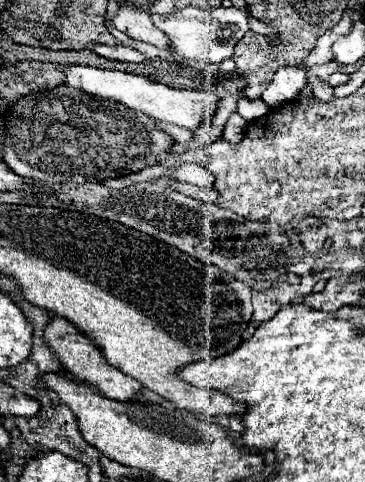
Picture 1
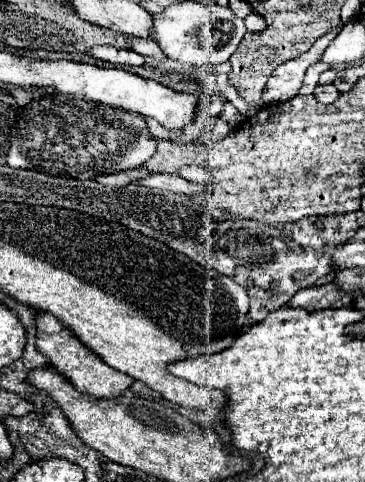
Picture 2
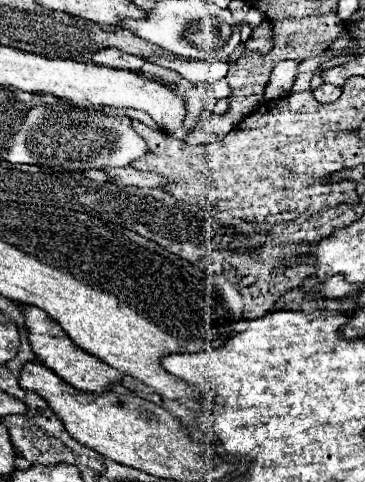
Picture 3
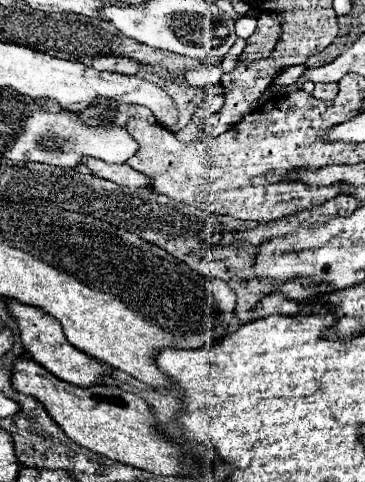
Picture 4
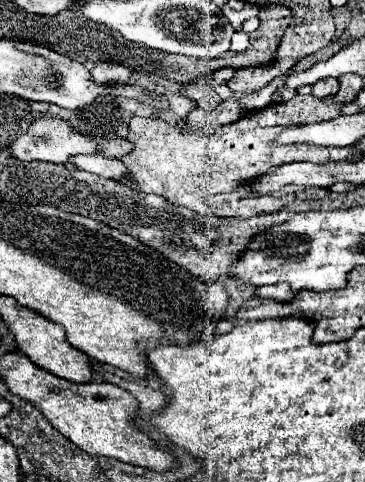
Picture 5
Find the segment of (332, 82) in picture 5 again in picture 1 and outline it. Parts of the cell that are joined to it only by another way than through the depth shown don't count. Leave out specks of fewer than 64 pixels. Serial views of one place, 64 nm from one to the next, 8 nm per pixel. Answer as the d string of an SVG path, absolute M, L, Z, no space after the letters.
M318 84L318 86L314 86L312 90L314 90L314 96L316 96L318 100L322 100L322 102L330 102L330 100L334 98L334 88L328 86L328 84Z

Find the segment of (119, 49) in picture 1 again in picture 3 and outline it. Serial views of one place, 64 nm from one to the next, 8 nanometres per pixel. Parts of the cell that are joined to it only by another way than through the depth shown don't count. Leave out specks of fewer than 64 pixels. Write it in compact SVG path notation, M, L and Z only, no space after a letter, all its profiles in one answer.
M106 48L106 50L100 50L92 56L92 62L96 66L106 66L106 68L120 68L120 70L130 70L130 72L138 72L144 64L142 58L138 56L132 56L132 54L126 54L126 52L120 52L116 48Z

